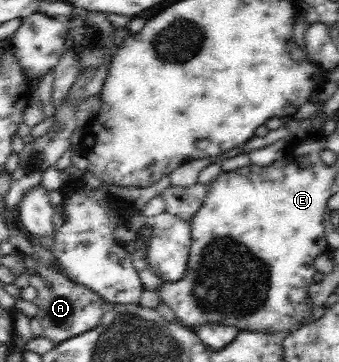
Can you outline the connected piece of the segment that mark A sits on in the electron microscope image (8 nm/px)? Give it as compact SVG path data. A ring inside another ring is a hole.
M36 245L35 249L38 251L40 262L37 263L38 275L31 277L30 285L38 290L38 296L32 302L39 310L37 318L43 327L44 337L57 345L85 331L95 329L104 312L102 297L97 292L57 274L55 270L47 270L44 265L55 258L52 251L45 252Z

